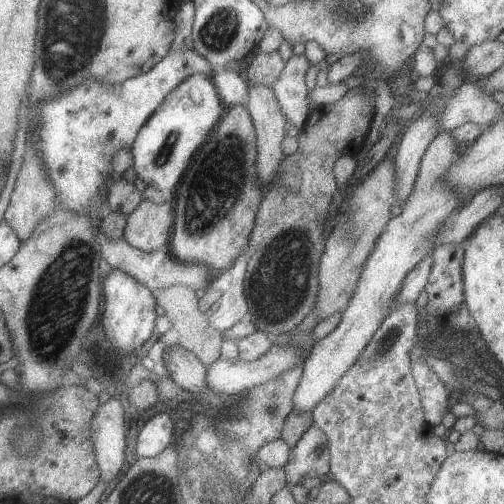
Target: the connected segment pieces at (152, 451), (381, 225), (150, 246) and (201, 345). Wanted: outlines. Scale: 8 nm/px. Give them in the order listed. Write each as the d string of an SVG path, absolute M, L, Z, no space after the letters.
M158 413L145 423L137 440L137 456L153 457L160 454L176 436L175 421L166 413Z
M392 150L354 188L348 198L346 210L338 214L338 222L328 236L326 250L322 253L319 264L319 291L315 302L318 322L336 312L343 312L350 304L354 289L362 276L364 263L372 254L378 237L386 230L386 225L399 209L396 189L397 170Z
M144 198L128 215L124 238L140 250L151 253L169 246L173 233L175 212L173 203L155 203Z
M163 286L154 289L153 295L165 310L165 315L177 328L179 344L194 353L200 362L207 367L221 357L221 348L223 345L223 331L214 328L209 323L208 314L200 315L198 310L198 300L200 293L192 290L189 286Z

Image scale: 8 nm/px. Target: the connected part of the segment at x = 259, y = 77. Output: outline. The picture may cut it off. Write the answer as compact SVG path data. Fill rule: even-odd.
M280 51L257 52L248 70L245 72L245 79L249 84L262 83L272 87L282 74L284 67L285 60Z

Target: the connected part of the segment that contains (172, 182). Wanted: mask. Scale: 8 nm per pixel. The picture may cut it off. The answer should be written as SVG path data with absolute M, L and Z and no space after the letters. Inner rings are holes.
M196 73L182 79L137 134L131 150L138 178L160 190L175 192L194 155L216 128L226 109L211 75Z

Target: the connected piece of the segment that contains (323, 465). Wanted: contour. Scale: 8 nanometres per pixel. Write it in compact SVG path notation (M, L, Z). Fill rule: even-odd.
M314 422L293 448L294 459L283 467L288 486L297 485L304 477L330 477L328 437Z

